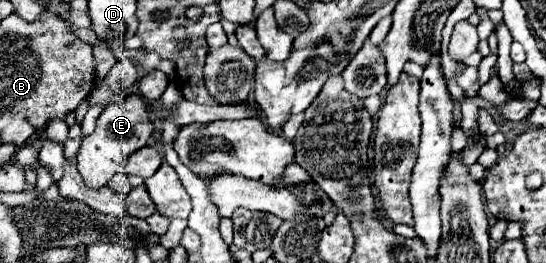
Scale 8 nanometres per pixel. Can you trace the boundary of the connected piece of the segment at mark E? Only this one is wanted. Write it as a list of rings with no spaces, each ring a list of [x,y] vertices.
[[[127,95],[121,103],[119,101],[109,103],[105,111],[99,115],[95,131],[83,137],[77,153],[77,169],[85,185],[91,189],[105,187],[115,173],[123,171],[127,157],[147,143],[147,139],[151,137],[151,131],[153,131],[153,125],[149,121],[149,109],[139,95]]]

